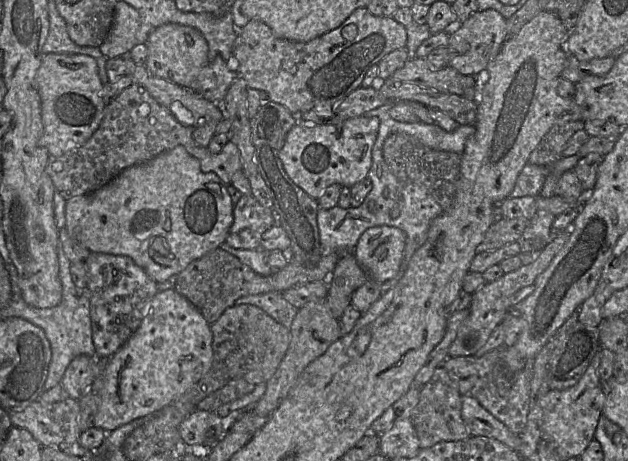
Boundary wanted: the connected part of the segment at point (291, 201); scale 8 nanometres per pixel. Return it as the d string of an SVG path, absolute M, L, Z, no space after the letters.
M249 87L247 89L247 109L251 140L255 147L255 163L258 173L270 189L275 223L283 227L290 238L289 257L307 268L313 268L322 257L317 225L319 203L291 180L279 158L279 152L285 144L288 132L298 123L299 119L286 107L272 101L265 91Z

